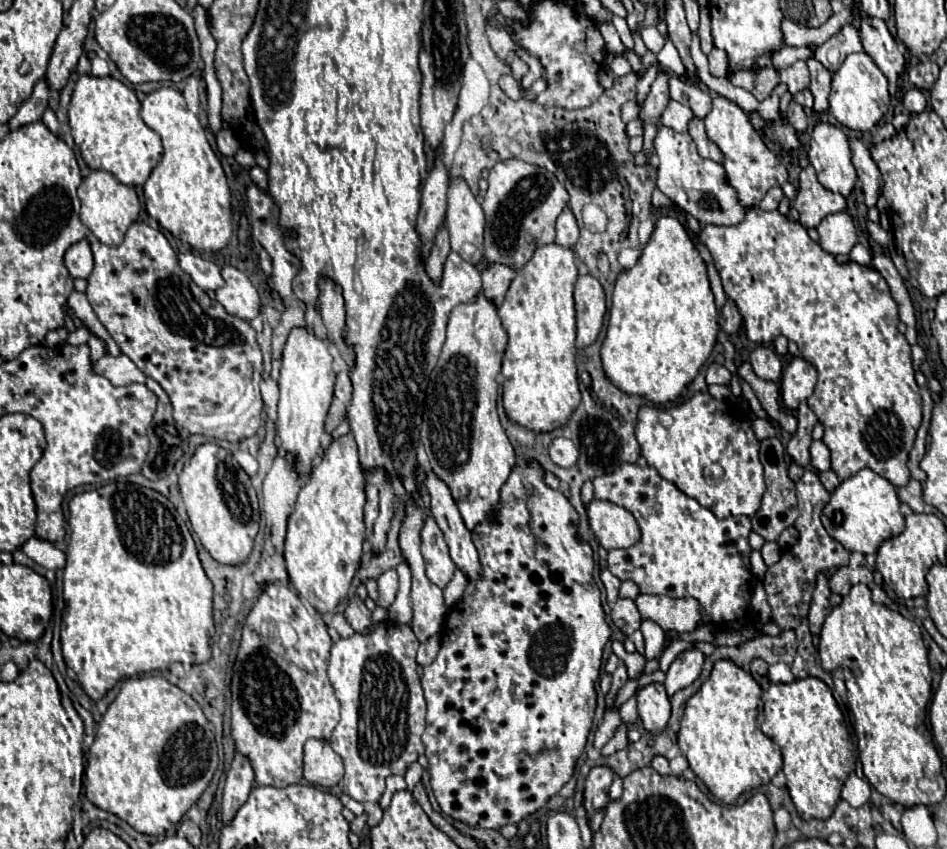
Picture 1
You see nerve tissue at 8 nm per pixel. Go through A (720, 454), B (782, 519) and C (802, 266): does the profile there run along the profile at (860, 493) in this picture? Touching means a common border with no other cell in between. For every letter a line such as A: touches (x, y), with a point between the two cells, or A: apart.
A: apart
B: apart
C: touches (873, 472)

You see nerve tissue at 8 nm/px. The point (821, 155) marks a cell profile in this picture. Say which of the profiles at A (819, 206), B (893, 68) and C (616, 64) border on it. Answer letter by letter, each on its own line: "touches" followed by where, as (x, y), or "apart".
A: touches (823, 186)
B: apart
C: apart

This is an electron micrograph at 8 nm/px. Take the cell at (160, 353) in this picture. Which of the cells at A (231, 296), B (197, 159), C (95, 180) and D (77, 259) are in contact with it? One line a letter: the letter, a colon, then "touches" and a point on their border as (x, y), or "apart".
A: touches (229, 312)
B: touches (161, 229)
C: touches (119, 243)
D: touches (92, 259)

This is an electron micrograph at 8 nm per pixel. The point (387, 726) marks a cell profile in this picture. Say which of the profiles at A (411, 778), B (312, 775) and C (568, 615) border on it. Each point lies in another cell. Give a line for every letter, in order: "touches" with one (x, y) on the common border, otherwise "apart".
A: touches (408, 766)
B: touches (341, 760)
C: touches (425, 716)

